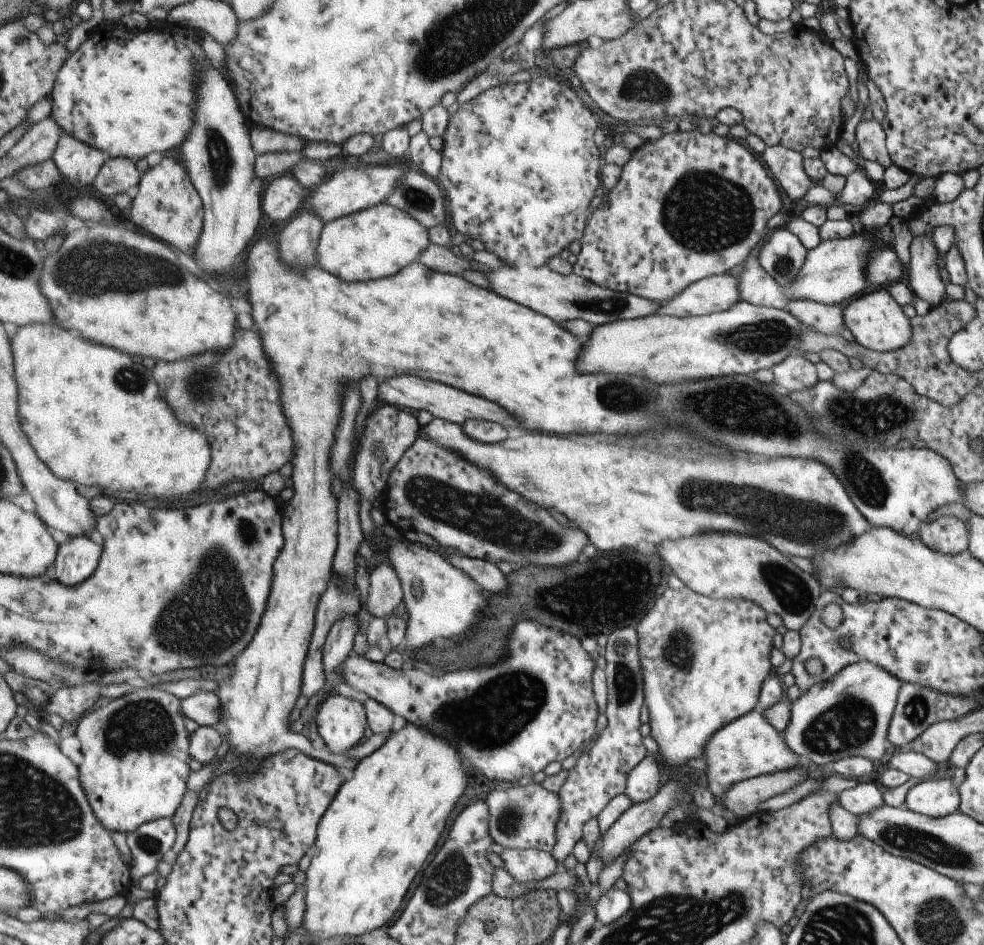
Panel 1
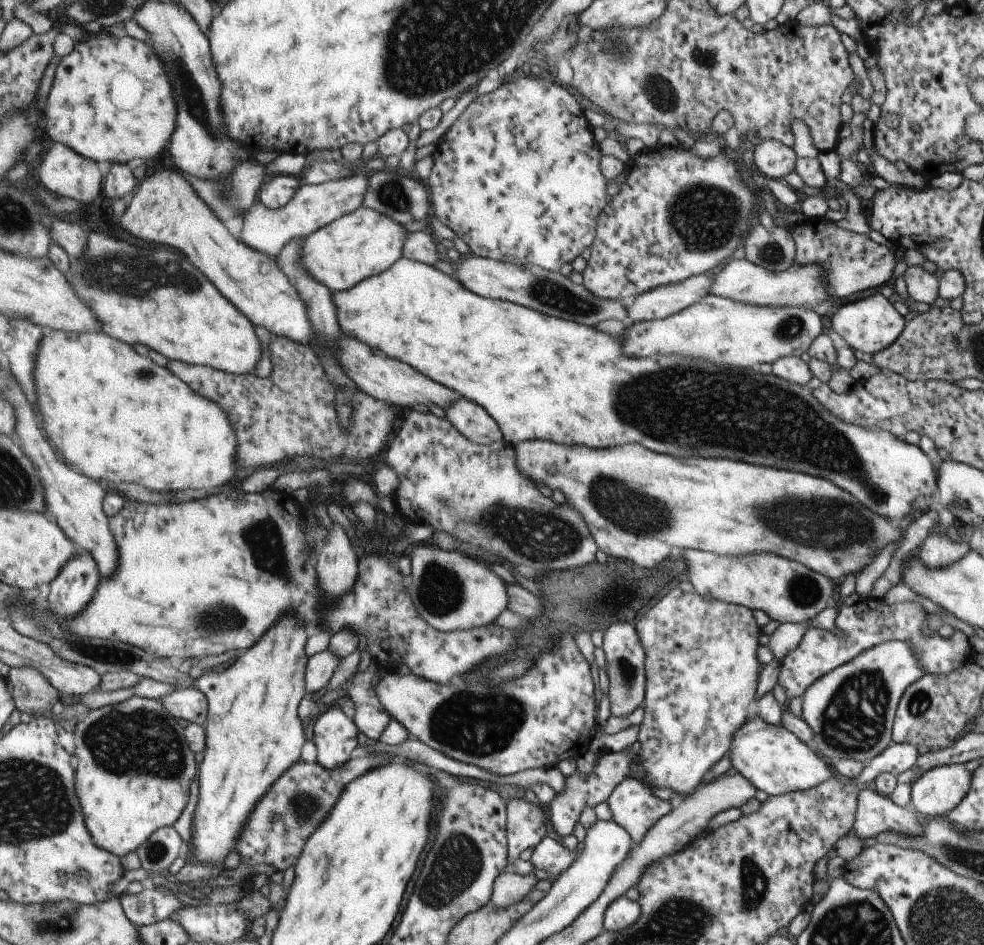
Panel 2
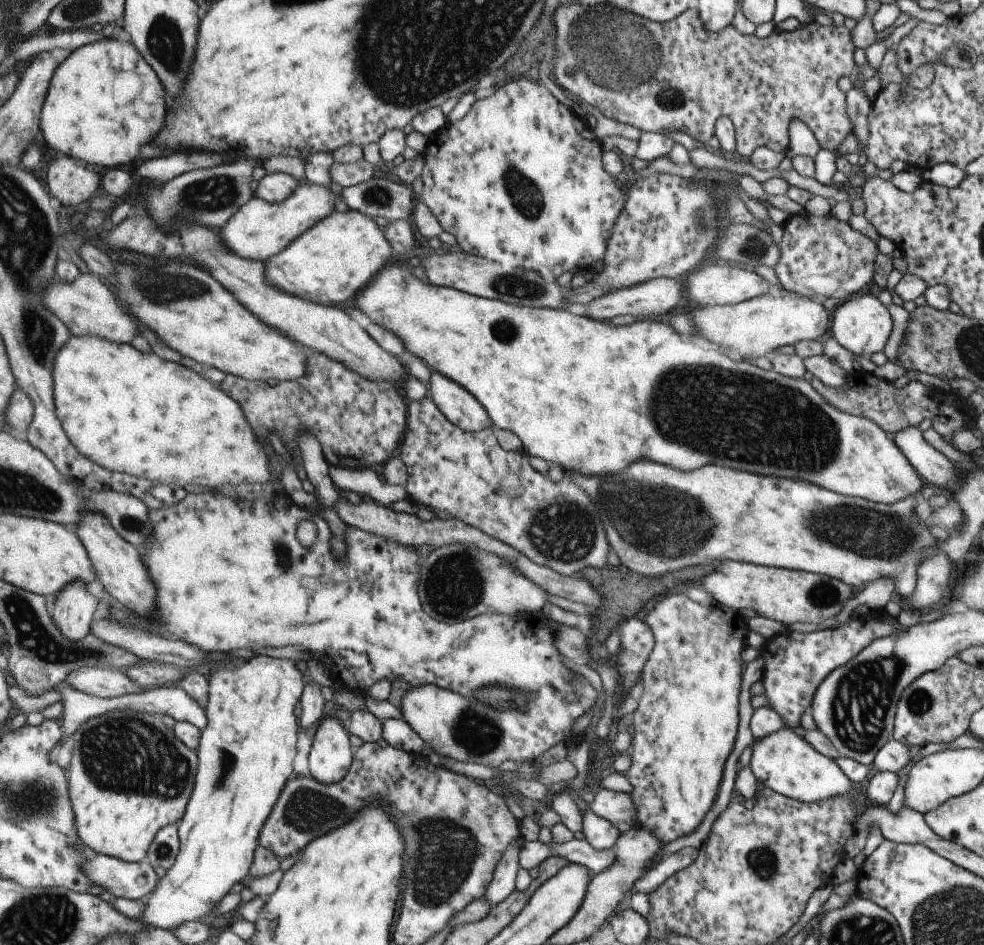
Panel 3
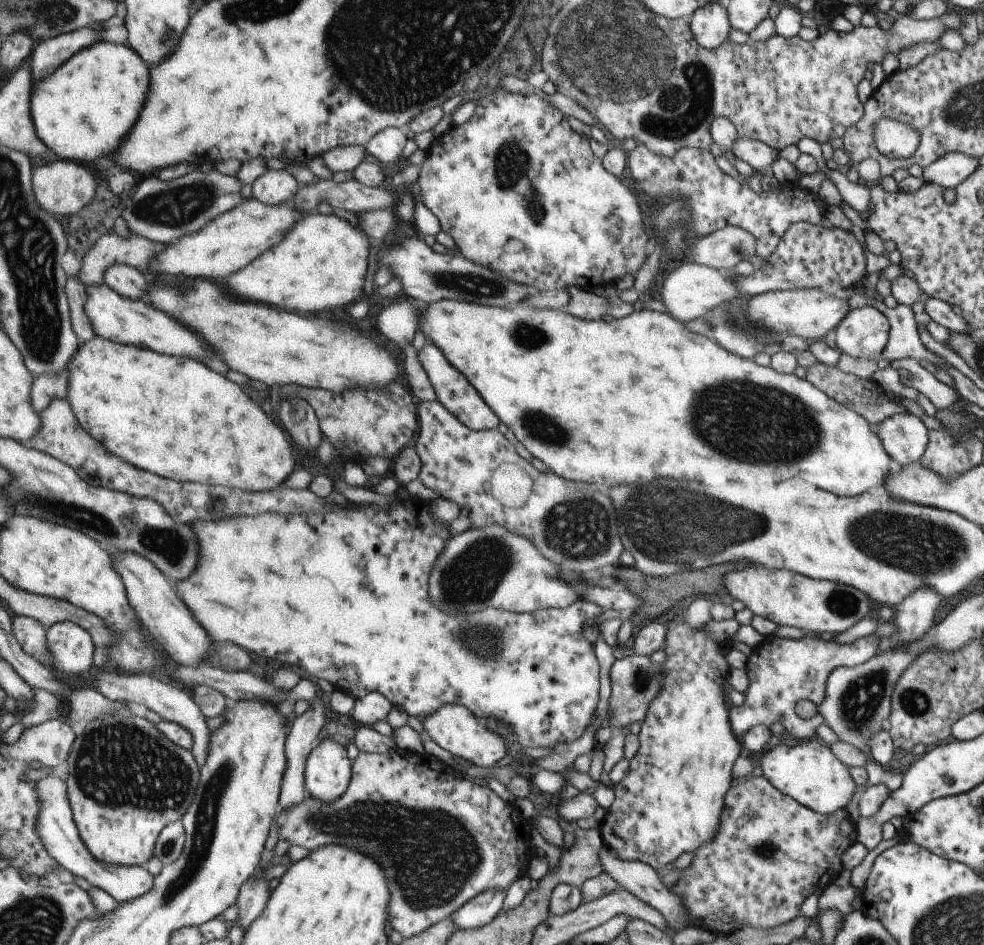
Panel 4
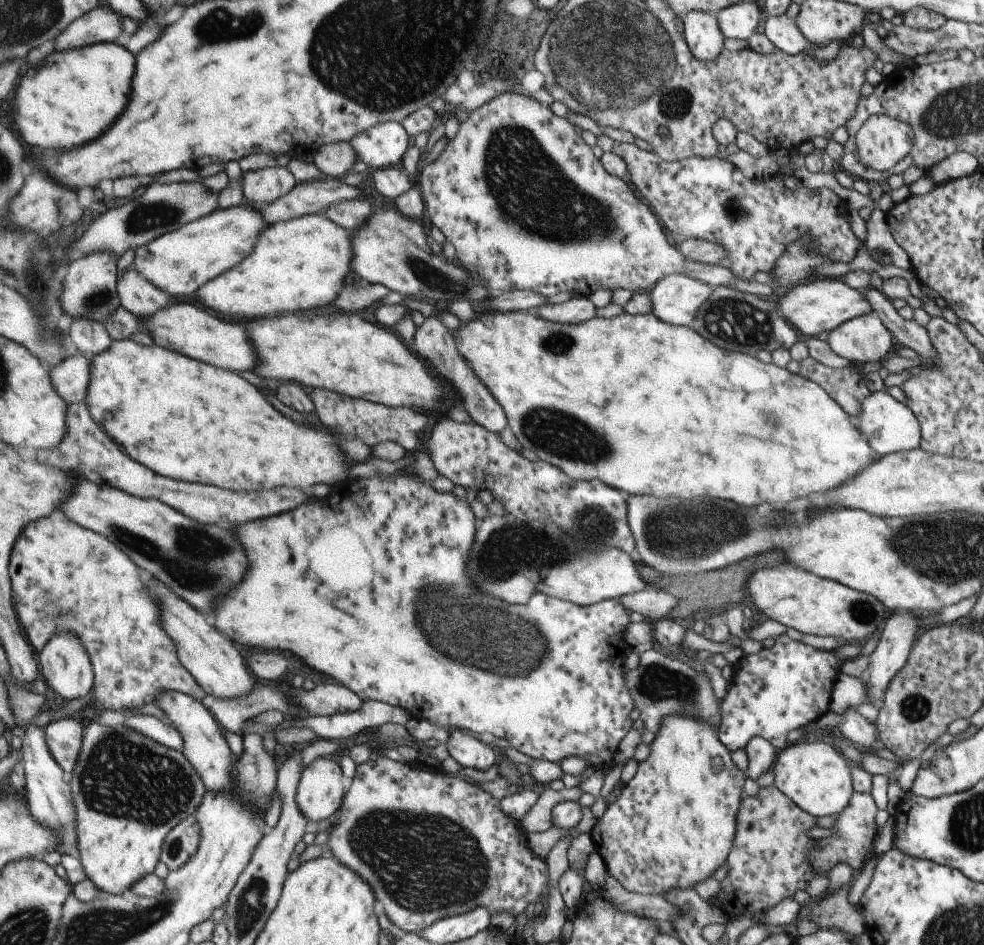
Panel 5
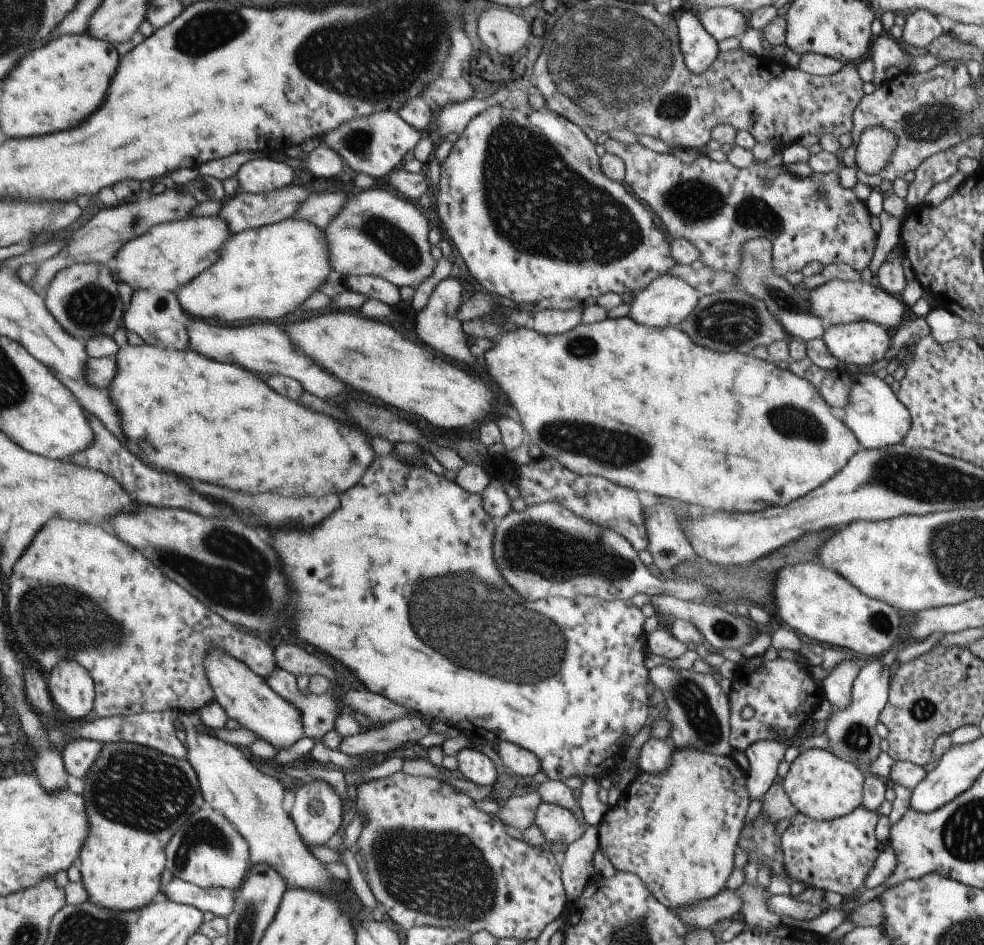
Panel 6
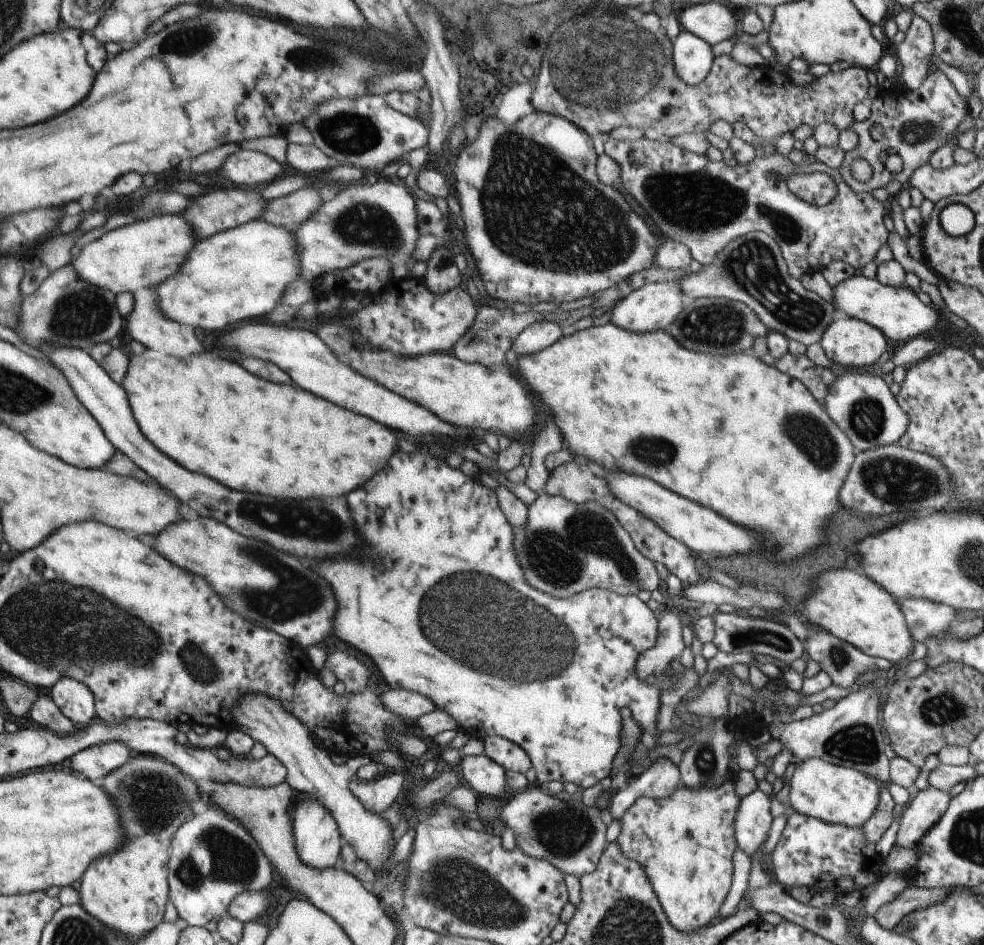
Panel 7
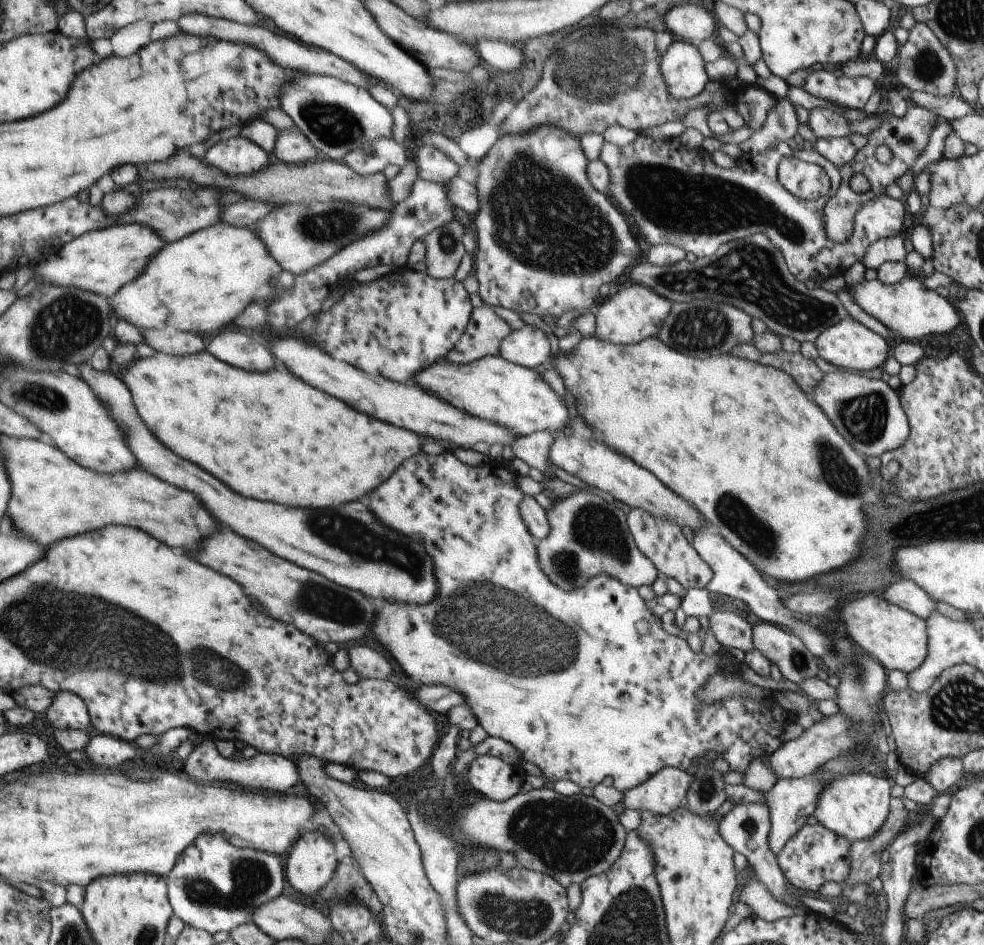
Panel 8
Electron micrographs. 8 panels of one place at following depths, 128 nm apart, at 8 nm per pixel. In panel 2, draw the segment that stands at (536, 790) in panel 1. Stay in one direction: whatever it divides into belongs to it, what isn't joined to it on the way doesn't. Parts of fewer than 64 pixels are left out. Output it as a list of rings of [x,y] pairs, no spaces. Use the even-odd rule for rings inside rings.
[[[510,798],[505,805],[506,823],[506,868],[527,847],[534,847],[550,832],[547,814],[538,803]]]

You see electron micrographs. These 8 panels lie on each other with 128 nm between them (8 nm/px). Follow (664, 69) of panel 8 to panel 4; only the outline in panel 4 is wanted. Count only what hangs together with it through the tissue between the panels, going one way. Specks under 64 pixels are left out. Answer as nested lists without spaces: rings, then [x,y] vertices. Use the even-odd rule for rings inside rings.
[[[711,1],[699,7],[687,19],[695,42],[703,48],[716,49],[727,39],[730,29],[728,14],[723,2]]]

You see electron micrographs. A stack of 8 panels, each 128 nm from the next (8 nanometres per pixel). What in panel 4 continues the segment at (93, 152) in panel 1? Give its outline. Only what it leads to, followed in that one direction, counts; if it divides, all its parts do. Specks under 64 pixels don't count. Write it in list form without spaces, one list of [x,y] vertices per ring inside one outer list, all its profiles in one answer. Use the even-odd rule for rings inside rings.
[[[57,160],[53,164],[39,166],[35,168],[35,172],[32,172],[33,192],[35,192],[37,204],[55,218],[81,210],[93,198],[96,183],[93,176],[75,162]]]

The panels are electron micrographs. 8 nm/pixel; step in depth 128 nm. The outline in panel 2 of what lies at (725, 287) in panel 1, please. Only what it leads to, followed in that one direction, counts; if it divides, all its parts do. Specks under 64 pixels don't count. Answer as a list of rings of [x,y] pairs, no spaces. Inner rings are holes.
[[[706,273],[693,275],[675,284],[655,287],[623,304],[633,323],[664,319],[711,295],[711,280]]]

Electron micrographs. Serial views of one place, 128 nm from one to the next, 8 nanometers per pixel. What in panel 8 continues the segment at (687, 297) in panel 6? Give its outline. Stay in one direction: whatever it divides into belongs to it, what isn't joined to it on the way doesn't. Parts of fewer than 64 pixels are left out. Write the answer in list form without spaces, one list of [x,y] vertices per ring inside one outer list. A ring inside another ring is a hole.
[[[632,282],[631,286],[627,286],[627,288],[618,287],[612,290],[607,302],[595,305],[593,309],[595,332],[591,336],[620,345],[639,342],[647,336],[657,334],[659,325],[670,313],[669,309],[672,304],[673,302],[668,298],[639,283]]]

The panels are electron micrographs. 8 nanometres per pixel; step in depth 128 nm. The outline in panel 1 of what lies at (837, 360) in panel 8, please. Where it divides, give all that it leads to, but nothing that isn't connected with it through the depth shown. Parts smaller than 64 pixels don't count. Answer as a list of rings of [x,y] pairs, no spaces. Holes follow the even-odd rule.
[[[883,288],[861,294],[842,310],[842,322],[850,330],[854,341],[866,349],[885,353],[904,347],[911,338],[910,319],[905,316],[889,291]]]

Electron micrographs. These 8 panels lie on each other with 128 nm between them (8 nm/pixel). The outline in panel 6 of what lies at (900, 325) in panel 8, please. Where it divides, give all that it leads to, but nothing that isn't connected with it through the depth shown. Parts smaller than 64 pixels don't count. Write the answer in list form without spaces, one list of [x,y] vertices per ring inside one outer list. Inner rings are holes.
[[[830,280],[817,288],[808,290],[806,298],[808,312],[823,322],[824,326],[842,325],[848,322],[867,321],[882,326],[885,330],[894,330],[899,322],[904,320],[907,307],[901,302],[900,297],[891,296],[879,287],[871,286],[862,280],[855,282],[843,282],[842,280]]]

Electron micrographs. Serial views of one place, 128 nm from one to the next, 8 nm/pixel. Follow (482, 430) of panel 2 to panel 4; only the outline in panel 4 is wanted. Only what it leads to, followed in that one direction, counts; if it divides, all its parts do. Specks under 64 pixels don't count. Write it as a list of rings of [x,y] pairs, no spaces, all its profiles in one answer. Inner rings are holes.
[[[427,344],[425,348],[419,350],[419,362],[421,362],[421,366],[427,374],[428,381],[431,382],[436,401],[451,416],[454,416],[461,424],[472,431],[501,428],[501,424],[499,424],[493,411],[485,406],[485,402],[479,398],[479,394],[469,386],[469,382],[459,372],[455,372],[453,366],[449,366],[449,362],[441,356],[441,352],[433,344]]]

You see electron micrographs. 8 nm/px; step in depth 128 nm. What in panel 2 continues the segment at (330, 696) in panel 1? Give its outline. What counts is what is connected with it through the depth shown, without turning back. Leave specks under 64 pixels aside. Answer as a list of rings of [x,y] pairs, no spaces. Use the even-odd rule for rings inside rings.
[[[329,707],[316,716],[312,731],[316,748],[314,760],[326,769],[340,767],[359,750],[357,727],[339,707]]]

